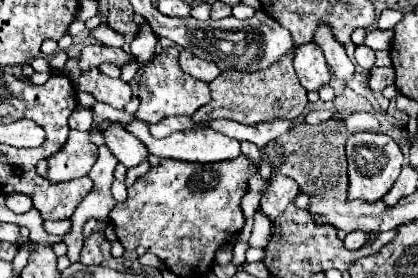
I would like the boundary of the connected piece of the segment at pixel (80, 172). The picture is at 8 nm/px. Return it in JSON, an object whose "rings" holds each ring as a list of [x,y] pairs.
{"rings":[[[70,132],[68,142],[60,152],[48,158],[48,180],[68,182],[86,176],[96,160],[96,144],[92,144],[92,132]]]}

